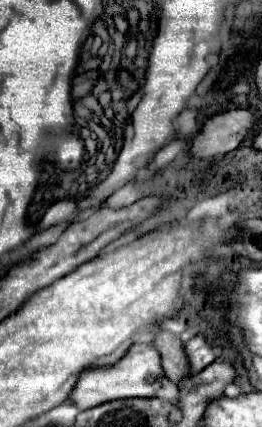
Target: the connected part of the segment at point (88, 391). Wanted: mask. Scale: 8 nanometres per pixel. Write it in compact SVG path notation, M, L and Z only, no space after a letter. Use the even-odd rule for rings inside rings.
M133 344L129 354L125 354L117 366L105 370L85 370L71 394L71 402L75 402L81 410L89 410L93 406L121 398L153 398L155 392L163 386L163 378L165 372L161 366L159 350L153 344Z

